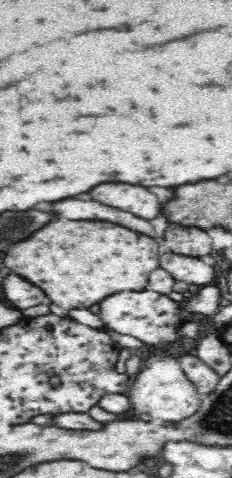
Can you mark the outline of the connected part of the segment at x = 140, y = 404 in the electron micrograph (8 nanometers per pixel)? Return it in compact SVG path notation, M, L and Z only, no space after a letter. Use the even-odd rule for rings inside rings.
M152 357L142 363L140 373L133 377L136 379L129 393L131 408L136 409L138 413L146 413L156 419L164 421L185 421L192 417L202 405L202 399L196 391L196 387L188 381L188 377L181 369L181 364L172 357Z

